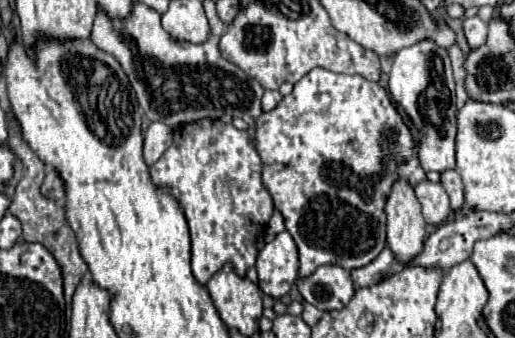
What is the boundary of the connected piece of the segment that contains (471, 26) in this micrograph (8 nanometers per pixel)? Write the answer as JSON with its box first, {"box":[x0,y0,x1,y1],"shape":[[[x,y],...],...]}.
{"box":[463,16,487,48],"shape":[[[479,16],[463,20],[463,30],[465,30],[465,38],[467,38],[467,42],[469,42],[471,48],[477,48],[477,46],[485,44],[487,24]]]}

